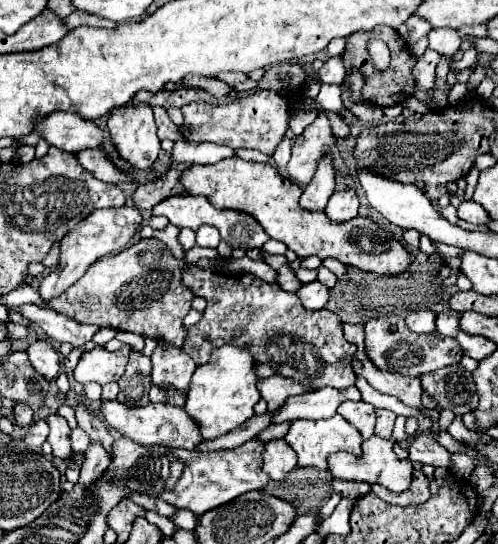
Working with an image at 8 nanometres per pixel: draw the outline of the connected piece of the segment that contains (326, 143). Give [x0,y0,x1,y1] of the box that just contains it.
[286,113,344,186]

